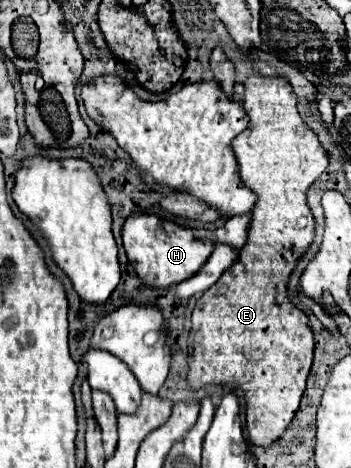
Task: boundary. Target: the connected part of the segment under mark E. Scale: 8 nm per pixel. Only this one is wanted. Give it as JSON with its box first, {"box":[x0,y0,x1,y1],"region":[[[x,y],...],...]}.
{"box":[188,75,328,447],"region":[[[252,75],[248,77],[244,89],[244,107],[250,117],[250,125],[232,141],[232,147],[238,159],[240,177],[246,187],[258,193],[258,201],[252,209],[248,243],[240,251],[240,261],[196,301],[192,313],[192,331],[188,337],[188,345],[194,345],[188,359],[188,383],[194,389],[204,387],[206,383],[230,383],[234,387],[240,387],[246,397],[250,443],[268,447],[286,431],[294,419],[312,365],[312,329],[308,325],[306,313],[298,309],[288,297],[288,279],[300,257],[310,249],[314,241],[316,223],[306,203],[306,191],[328,167],[328,153],[312,129],[298,115],[298,99],[284,77],[270,79]]]}

